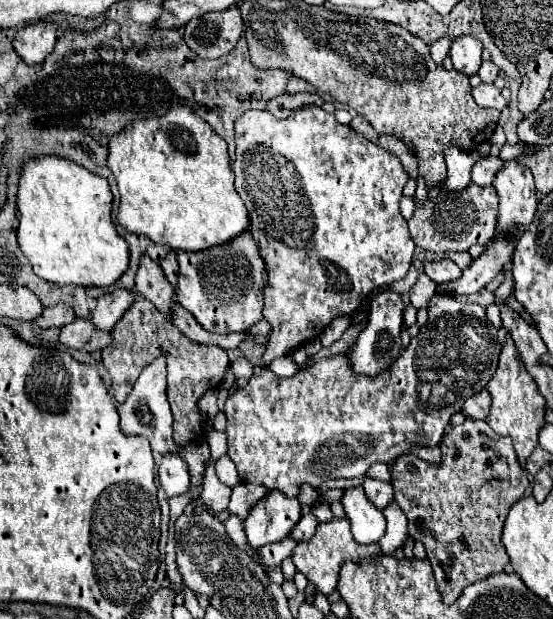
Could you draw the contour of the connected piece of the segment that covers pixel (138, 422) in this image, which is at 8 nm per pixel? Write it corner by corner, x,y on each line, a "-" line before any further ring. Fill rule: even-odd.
157,358
155,362
151,362
141,376
137,378
131,394
127,396
127,400
123,404
117,406
117,412
121,416
121,430
123,434
133,434
133,436
145,436
153,448
153,452
159,454
167,454
167,452
179,452
179,446
173,440
173,416
169,410
169,402
167,402
167,394
165,394
165,358

